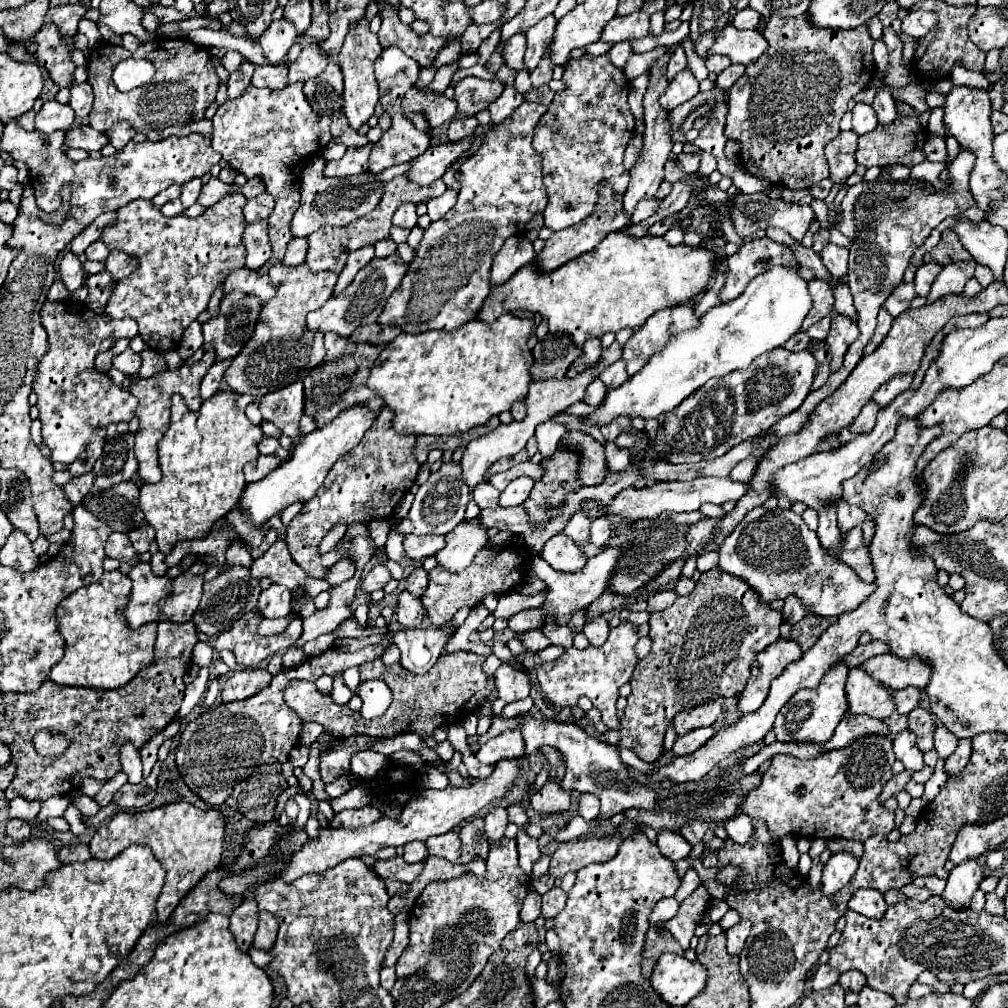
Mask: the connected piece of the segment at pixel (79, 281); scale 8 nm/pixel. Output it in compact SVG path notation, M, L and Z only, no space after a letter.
M65 252L65 256L59 262L59 276L61 276L61 280L63 280L63 284L67 286L69 292L73 292L73 290L83 286L85 272L83 272L81 262L79 262L79 258L75 254Z

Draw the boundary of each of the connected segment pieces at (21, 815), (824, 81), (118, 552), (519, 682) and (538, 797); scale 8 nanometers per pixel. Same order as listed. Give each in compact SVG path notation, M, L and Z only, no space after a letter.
M13 798L9 802L9 816L19 818L23 822L33 822L41 810L41 802L33 802L27 798Z
M805 14L795 18L773 16L763 36L769 40L769 50L747 66L745 74L729 90L725 136L741 144L739 158L751 176L783 188L811 188L829 176L823 148L839 134L839 122L847 112L847 102L863 90L875 74L873 40L865 24L853 30L817 30L809 24Z
M113 532L105 544L105 554L109 558L115 558L119 562L127 562L131 560L133 556L137 556L135 548L131 546L127 534L121 534L121 532Z
M501 664L497 668L495 684L503 702L517 702L529 696L529 678L525 676L525 672L515 670L509 664Z
M549 780L539 792L531 796L531 808L537 814L561 814L569 810L571 792L561 792L559 782Z

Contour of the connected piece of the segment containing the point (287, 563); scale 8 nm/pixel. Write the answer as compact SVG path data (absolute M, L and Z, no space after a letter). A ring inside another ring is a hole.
M277 538L277 542L257 560L253 560L253 564L249 566L253 578L263 580L269 578L273 584L283 584L289 590L295 590L299 584L303 584L309 576L299 570L299 566L293 562L287 544Z

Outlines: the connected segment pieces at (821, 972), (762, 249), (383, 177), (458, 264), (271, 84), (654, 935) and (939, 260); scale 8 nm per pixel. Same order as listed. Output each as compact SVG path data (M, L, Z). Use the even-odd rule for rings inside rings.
M821 964L813 976L813 992L821 992L833 986L839 980L839 972L833 970L829 964Z
M771 238L753 240L743 244L733 256L727 256L727 280L719 292L719 304L735 300L743 294L745 286L769 266L799 266L793 250L787 244Z
M399 164L399 166L393 166L393 168L389 168L389 170L383 170L383 172L377 174L375 178L377 178L379 182L387 182L387 180L391 180L391 178L395 178L395 176L399 176L399 174L403 174L403 172L407 172L407 170L409 170L407 164Z
M525 100L517 110L513 110L513 114L511 114L505 122L491 126L489 132L487 132L485 138L483 138L481 148L479 148L471 158L467 158L467 160L461 164L461 170L459 170L459 184L461 184L461 188L459 188L457 204L445 214L445 218L441 218L441 220L437 220L437 222L431 222L429 228L425 230L423 240L421 240L421 244L415 248L415 256L413 256L413 260L411 260L409 266L407 266L407 272L405 272L405 278L403 278L401 286L399 286L397 290L393 290L393 294L389 296L389 300L387 300L385 308L383 308L383 312L381 312L379 318L377 318L377 322L379 322L381 326L385 326L385 324L395 324L395 326L401 326L403 332L413 332L413 334L417 334L417 332L427 332L427 330L455 330L457 326L461 326L461 324L465 324L465 322L469 322L469 320L475 318L475 312L481 308L481 302L485 300L485 296L487 296L489 290L491 290L489 274L491 274L493 256L499 252L499 248L503 246L503 242L505 242L509 236L521 234L521 232L525 230L527 222L529 222L537 212L541 212L541 210L547 206L547 194L545 194L545 186L543 186L543 182L541 182L541 156L539 156L539 154L533 150L533 146L531 146L533 128L537 126L537 122L539 122L539 118L545 114L545 110L547 110L547 106L543 106L543 104L539 104L539 102Z
M263 64L255 68L255 74L251 78L251 84L257 88L271 88L281 90L287 84L287 66L271 66Z
M651 926L649 932L647 932L647 940L645 940L645 960L643 960L643 976L649 978L651 972L653 972L653 966L657 962L657 958L663 954L663 952L673 952L673 954L683 954L683 948L681 944L675 942L675 938L667 932L665 926Z
M943 230L941 240L937 246L933 246L925 256L923 262L935 262L935 264L949 264L949 262L959 262L959 260L973 260L973 256L961 246L957 234L953 230Z

